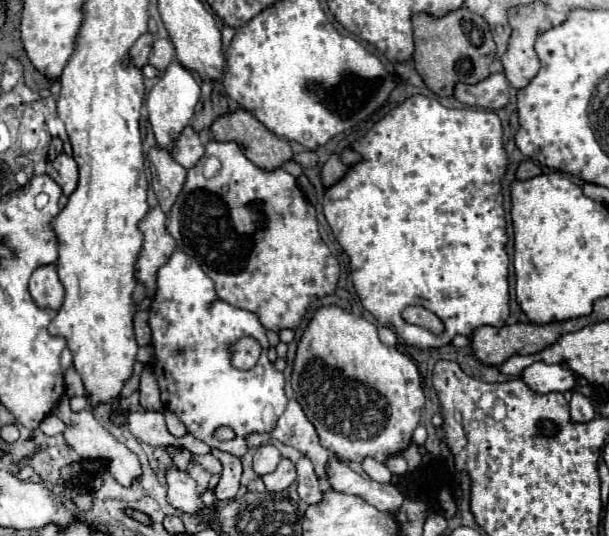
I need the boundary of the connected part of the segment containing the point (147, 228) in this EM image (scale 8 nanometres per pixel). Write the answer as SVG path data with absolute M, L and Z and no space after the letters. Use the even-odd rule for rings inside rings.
M159 207L139 221L139 231L145 235L143 251L137 259L137 281L147 287L147 297L155 295L155 273L167 263L175 249L175 239L167 233L167 217Z

